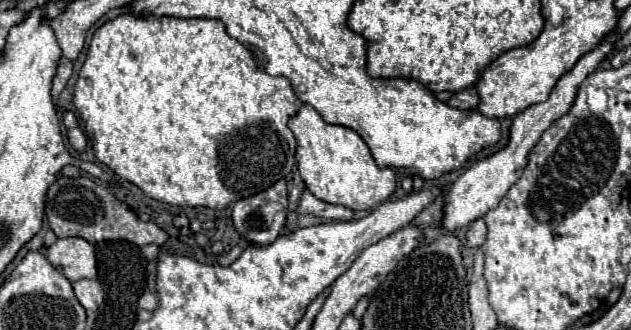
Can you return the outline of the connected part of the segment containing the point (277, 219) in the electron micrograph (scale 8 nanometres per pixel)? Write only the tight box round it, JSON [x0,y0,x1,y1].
[233,179,287,245]

